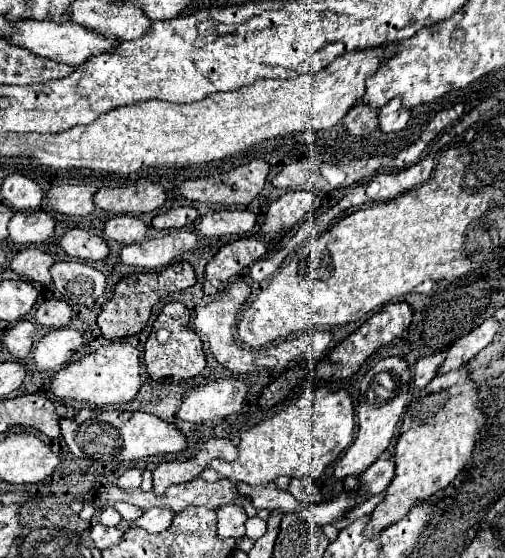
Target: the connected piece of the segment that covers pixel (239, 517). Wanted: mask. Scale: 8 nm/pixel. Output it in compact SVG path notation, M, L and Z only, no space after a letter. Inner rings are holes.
M224 505L216 509L216 529L218 529L218 537L220 539L240 539L244 537L244 521L246 521L246 513L240 505Z

